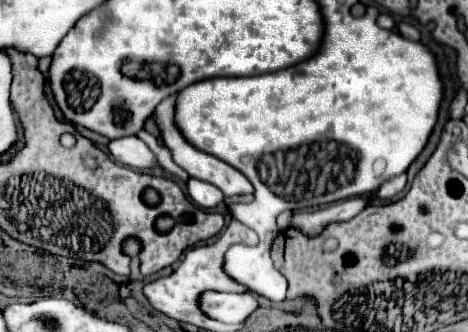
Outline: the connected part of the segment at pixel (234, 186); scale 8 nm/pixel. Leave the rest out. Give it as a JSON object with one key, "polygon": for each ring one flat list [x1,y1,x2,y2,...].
{"polygon":[[177,95,167,97,167,99,161,101,159,107,155,109,155,119,157,119,159,129,161,129,161,133,163,133,163,141,165,141,165,145,169,147,169,151,173,153,175,163,177,163,179,167,183,167,183,169,189,173,189,177,203,179,203,181,207,181,207,183,211,183,211,185,217,185,217,187,223,191,225,197,243,195,243,193,253,193,253,185,247,181,247,177,245,177,243,173,239,173,235,167,227,165,225,161,221,161,221,159,209,155,209,153,197,151,195,147,191,147,191,145,181,137,181,133,179,133,177,127,173,125,173,103,175,103,175,97,177,97]]}

